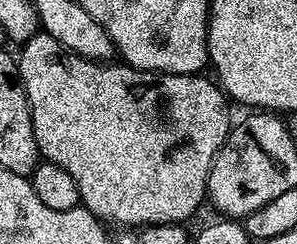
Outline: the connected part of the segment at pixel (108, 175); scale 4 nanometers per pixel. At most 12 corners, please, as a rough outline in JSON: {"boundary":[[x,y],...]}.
{"boundary":[[16,58],[44,160],[117,227],[188,222],[229,137],[205,75]]}

